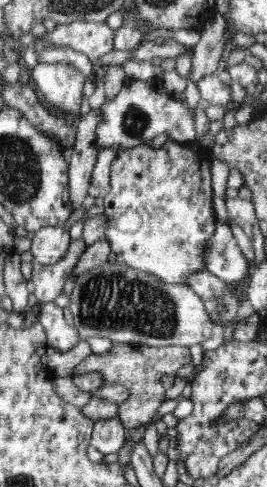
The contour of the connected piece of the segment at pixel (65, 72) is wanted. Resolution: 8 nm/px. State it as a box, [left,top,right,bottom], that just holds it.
[31,63,87,120]

